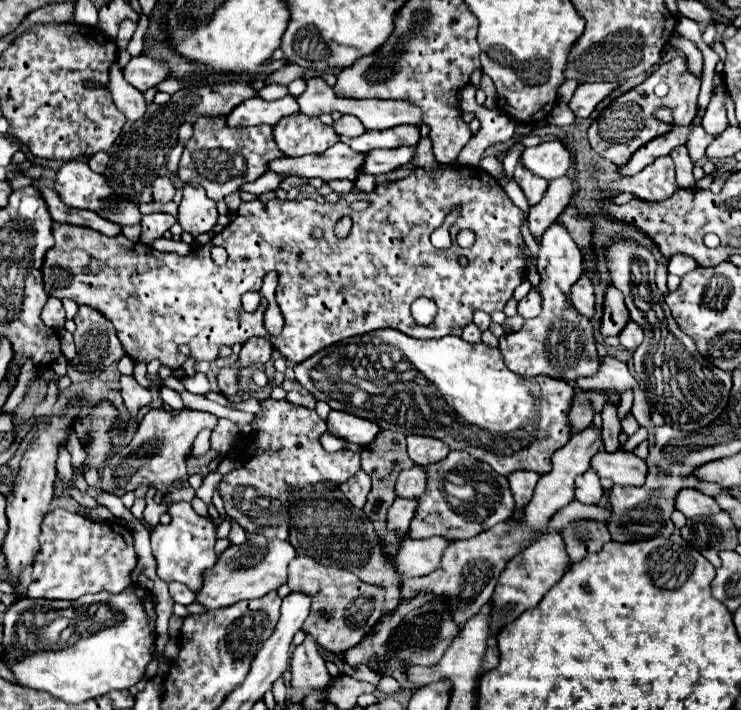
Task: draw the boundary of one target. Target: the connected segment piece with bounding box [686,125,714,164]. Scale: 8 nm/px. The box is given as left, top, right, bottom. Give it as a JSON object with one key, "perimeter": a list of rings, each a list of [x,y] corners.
{"perimeter":[[[702,125],[694,126],[694,128],[692,128],[686,146],[688,146],[689,155],[693,164],[704,157],[706,148],[712,140],[714,140],[714,137],[707,134]]]}

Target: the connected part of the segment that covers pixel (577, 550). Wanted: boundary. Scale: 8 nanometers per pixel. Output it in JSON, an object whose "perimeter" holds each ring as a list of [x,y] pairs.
{"perimeter":[[[574,522],[574,526],[566,526],[566,530],[558,532],[564,540],[566,554],[574,562],[586,558],[586,554],[598,552],[608,540],[608,528],[602,522]]]}

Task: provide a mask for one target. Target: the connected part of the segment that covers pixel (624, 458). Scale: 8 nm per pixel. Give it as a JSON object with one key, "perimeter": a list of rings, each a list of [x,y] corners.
{"perimeter":[[[618,450],[614,454],[598,452],[592,458],[592,468],[600,478],[610,478],[614,484],[622,486],[642,486],[648,470],[642,458],[624,450]]]}

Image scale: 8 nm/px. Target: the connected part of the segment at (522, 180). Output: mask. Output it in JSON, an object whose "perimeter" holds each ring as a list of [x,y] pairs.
{"perimeter":[[[518,160],[518,166],[514,170],[514,180],[520,184],[520,188],[524,190],[526,198],[532,206],[540,202],[540,198],[544,196],[544,192],[548,188],[548,180],[538,178],[536,174],[530,174],[530,170],[526,170],[526,166],[522,166],[520,160]]]}

